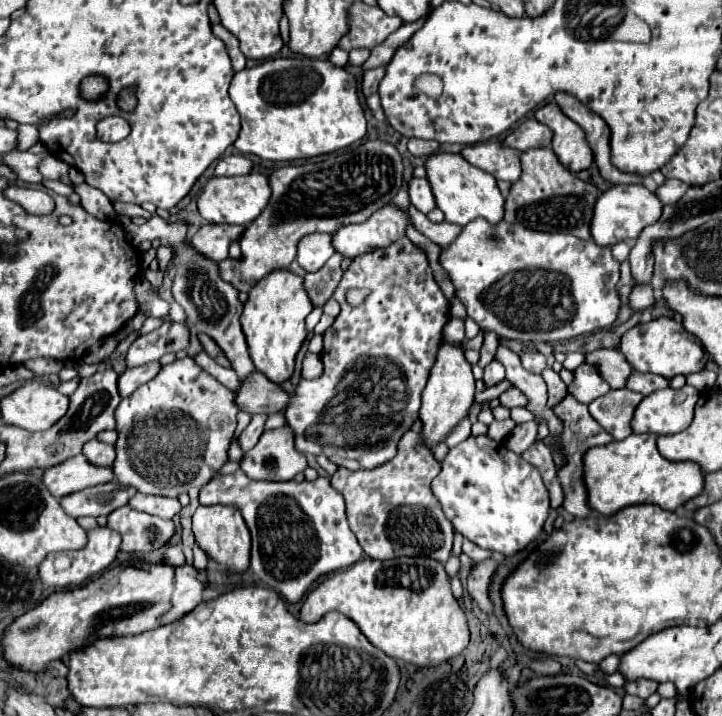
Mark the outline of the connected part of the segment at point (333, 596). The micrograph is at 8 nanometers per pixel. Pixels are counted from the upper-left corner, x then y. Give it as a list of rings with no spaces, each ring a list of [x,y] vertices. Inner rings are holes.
[[[404,556],[404,558],[386,560],[386,562],[364,558],[346,570],[334,572],[318,588],[314,588],[302,604],[300,618],[312,624],[332,610],[342,612],[344,616],[354,620],[356,626],[362,630],[362,634],[384,654],[388,654],[394,660],[404,660],[416,666],[438,666],[444,660],[458,656],[470,642],[468,620],[450,590],[448,572],[444,570],[444,564],[440,564],[434,558]]]

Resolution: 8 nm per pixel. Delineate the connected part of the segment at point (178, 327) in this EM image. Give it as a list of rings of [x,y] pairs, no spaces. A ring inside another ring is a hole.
[[[164,320],[160,328],[152,330],[150,334],[142,334],[132,342],[126,354],[126,364],[130,368],[140,366],[158,360],[168,352],[176,354],[180,350],[186,350],[188,344],[190,344],[190,330],[180,322]]]

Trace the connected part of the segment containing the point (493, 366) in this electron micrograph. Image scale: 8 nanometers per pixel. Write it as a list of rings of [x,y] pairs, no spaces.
[[[492,360],[486,368],[484,368],[484,382],[486,386],[492,386],[492,384],[498,384],[504,380],[504,370],[502,370],[502,364],[498,360]]]

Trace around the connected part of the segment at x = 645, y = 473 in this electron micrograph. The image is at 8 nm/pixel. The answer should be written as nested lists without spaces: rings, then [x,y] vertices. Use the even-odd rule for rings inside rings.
[[[632,434],[620,442],[594,446],[584,456],[584,484],[588,490],[588,506],[610,516],[632,504],[658,504],[676,510],[686,500],[700,494],[704,486],[702,470],[694,462],[670,462],[660,456],[654,434]]]

